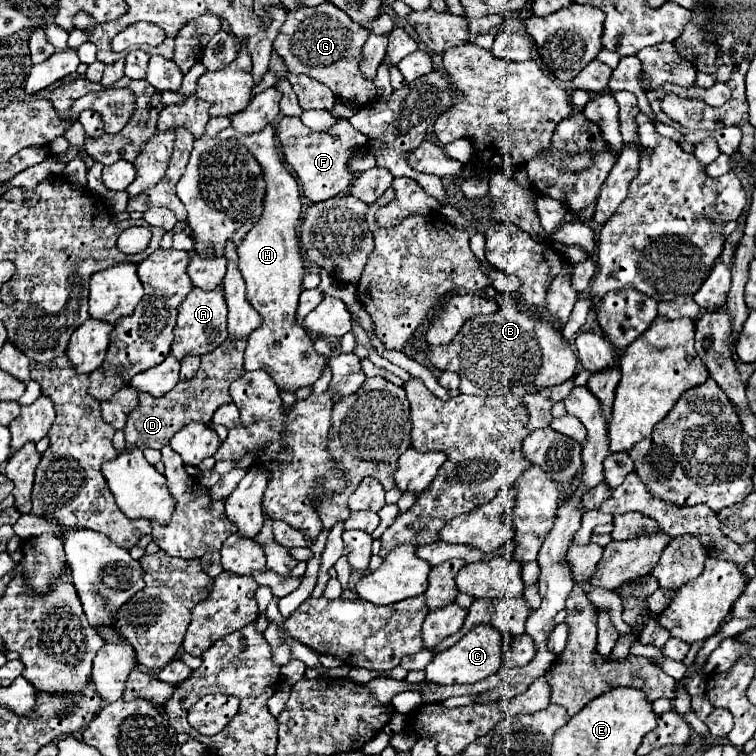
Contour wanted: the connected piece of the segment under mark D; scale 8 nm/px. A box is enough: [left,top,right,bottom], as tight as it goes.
[124,338,246,450]

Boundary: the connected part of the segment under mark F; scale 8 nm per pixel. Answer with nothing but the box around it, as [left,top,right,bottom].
[276,118,368,202]

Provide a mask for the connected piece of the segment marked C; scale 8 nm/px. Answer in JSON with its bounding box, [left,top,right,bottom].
[426,626,502,684]

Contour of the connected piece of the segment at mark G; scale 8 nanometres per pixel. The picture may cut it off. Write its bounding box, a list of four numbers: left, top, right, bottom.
[274,2,376,106]

